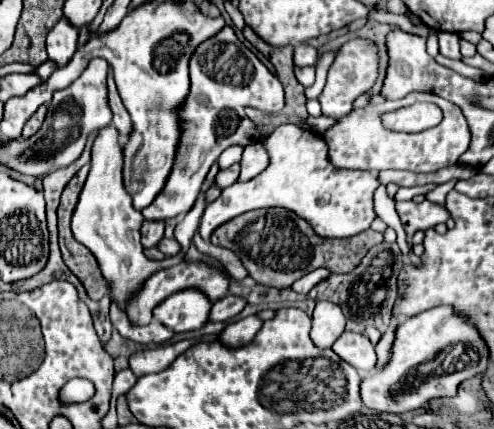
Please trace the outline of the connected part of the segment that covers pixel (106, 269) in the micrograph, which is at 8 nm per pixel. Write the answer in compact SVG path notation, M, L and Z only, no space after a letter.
M113 126L101 128L99 136L97 136L97 140L93 144L91 170L89 170L87 182L85 182L85 186L81 190L81 196L79 196L79 202L77 202L75 210L73 210L71 232L73 232L75 240L81 242L85 248L89 248L89 252L95 256L95 260L97 260L97 264L101 268L101 274L109 284L111 300L121 310L127 310L129 300L141 290L141 286L145 284L145 280L153 272L169 268L185 258L207 202L204 199L204 193L201 192L193 208L183 219L178 221L174 230L174 238L182 243L181 252L173 256L173 258L149 260L143 254L143 248L141 248L141 242L139 242L139 228L143 224L143 216L141 216L139 210L133 208L131 196L123 188L121 160L123 160L123 156L121 156L121 144L119 144L117 130Z

